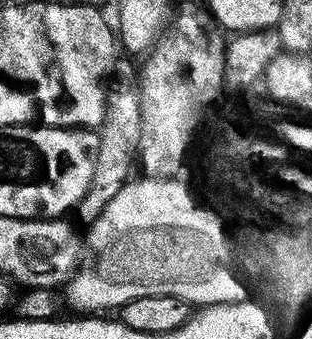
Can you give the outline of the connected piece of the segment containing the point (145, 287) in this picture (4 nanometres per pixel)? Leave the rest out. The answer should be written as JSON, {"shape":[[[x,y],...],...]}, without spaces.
{"shape":[[[139,176],[137,179],[127,181],[124,187],[120,187],[120,191],[116,191],[114,198],[108,202],[108,207],[104,207],[104,211],[100,211],[100,215],[89,225],[84,233],[84,249],[85,256],[79,260],[78,268],[74,270],[72,276],[65,282],[66,301],[74,309],[79,309],[79,314],[90,315],[94,309],[111,309],[117,310],[124,303],[128,303],[132,299],[140,299],[148,295],[172,295],[181,301],[190,302],[194,307],[205,307],[207,305],[227,305],[228,303],[236,303],[244,299],[241,282],[235,274],[234,262],[231,260],[229,245],[226,245],[225,237],[218,230],[214,218],[207,216],[207,213],[199,212],[199,198],[190,201],[190,197],[186,196],[185,189],[175,185],[169,177],[147,177]]]}

